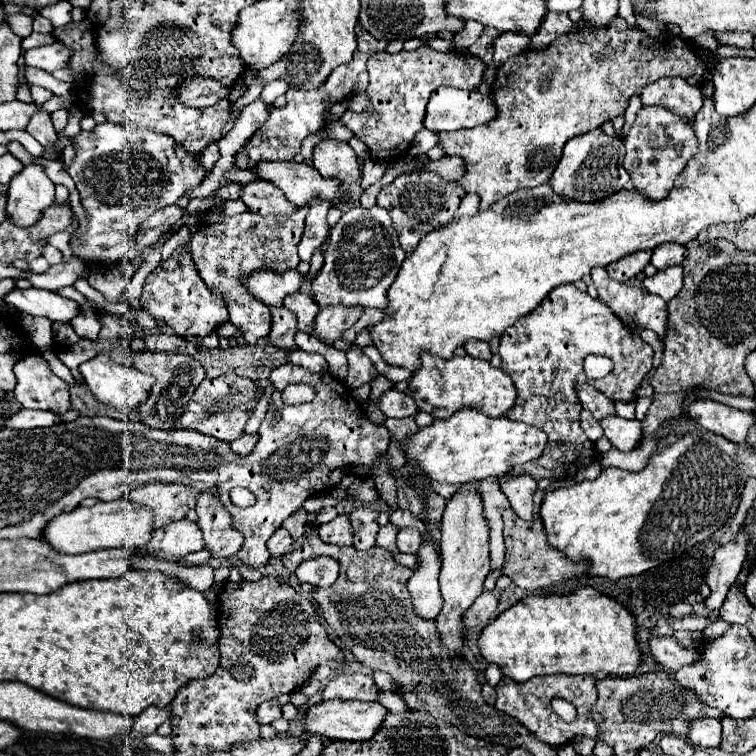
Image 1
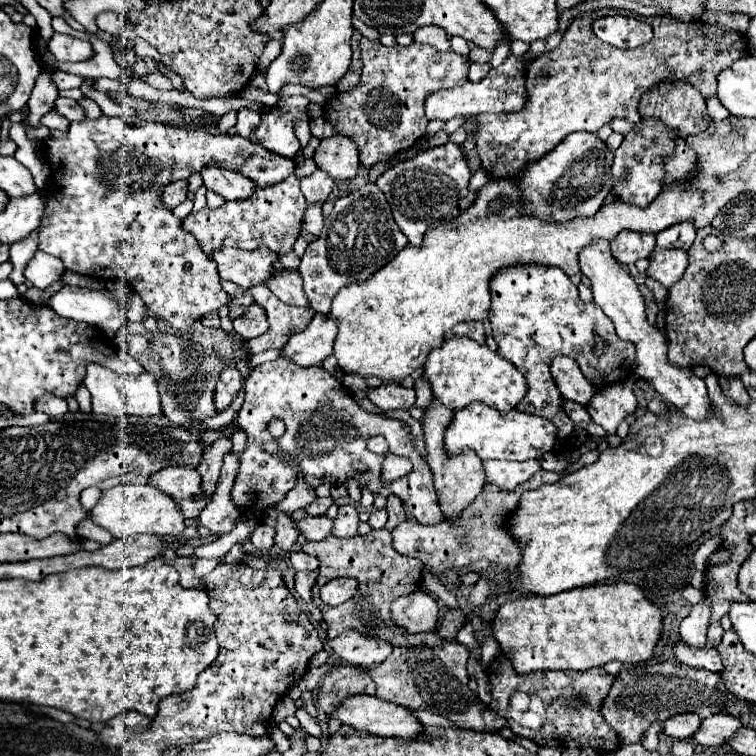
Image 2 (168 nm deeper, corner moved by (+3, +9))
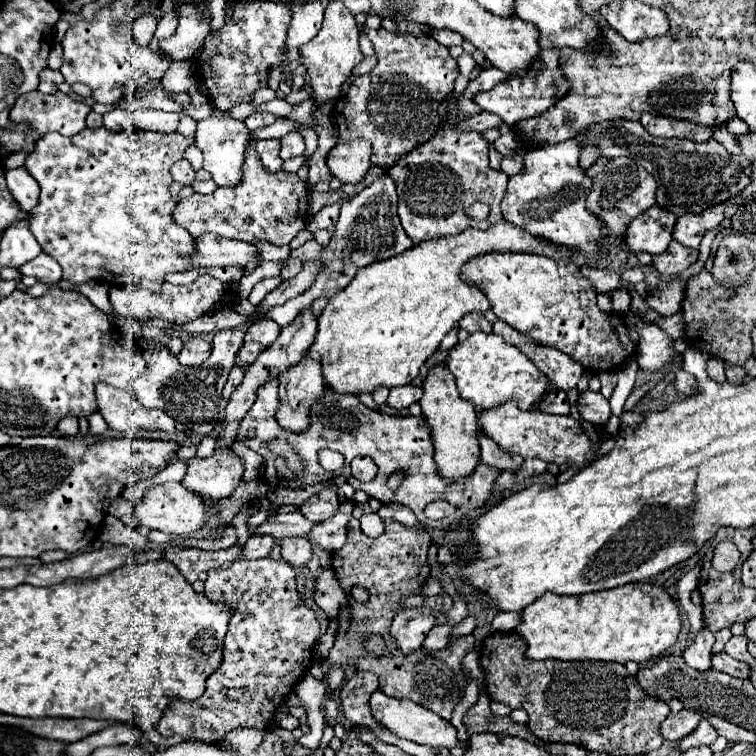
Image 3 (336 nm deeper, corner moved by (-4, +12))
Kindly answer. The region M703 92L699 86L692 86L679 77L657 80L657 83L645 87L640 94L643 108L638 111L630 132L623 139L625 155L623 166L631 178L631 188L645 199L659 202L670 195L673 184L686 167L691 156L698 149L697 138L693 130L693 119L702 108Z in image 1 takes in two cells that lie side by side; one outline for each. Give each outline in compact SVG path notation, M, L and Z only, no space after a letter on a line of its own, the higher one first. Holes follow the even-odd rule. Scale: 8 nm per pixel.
M679 77L657 80L640 94L643 107L662 107L683 121L691 123L702 108L703 92Z
M662 107L640 108L623 142L623 166L631 178L631 188L645 199L654 202L664 200L670 195L675 180L699 147L693 123L683 121Z

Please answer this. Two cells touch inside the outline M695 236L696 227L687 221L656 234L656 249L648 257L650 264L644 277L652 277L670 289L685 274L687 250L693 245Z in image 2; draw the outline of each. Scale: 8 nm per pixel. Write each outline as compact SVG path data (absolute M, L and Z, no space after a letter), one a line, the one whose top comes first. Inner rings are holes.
M685 221L656 234L656 247L688 250L693 245L695 236L696 227L693 222Z
M656 249L651 253L649 267L644 277L652 277L666 289L670 289L685 274L688 254L684 249Z

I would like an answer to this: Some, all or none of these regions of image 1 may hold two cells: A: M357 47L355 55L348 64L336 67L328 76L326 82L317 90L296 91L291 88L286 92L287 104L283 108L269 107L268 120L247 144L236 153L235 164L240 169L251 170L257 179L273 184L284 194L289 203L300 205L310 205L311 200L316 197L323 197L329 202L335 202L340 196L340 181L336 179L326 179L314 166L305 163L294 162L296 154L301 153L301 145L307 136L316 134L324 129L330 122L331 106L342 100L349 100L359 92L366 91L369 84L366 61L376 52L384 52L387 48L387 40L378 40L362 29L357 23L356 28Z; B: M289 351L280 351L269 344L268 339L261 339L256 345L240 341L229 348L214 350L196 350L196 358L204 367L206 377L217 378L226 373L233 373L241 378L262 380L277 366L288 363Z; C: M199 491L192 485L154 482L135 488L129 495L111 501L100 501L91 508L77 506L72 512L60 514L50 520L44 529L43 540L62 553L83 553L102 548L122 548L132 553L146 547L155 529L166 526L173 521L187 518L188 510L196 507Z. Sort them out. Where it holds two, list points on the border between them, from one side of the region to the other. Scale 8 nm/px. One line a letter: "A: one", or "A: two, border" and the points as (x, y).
A: two, border (292, 160), (268, 160), (261, 158), (252, 167), (252, 170)
B: one
C: two, border (128, 496), (137, 503), (147, 505), (151, 509), (155, 528)

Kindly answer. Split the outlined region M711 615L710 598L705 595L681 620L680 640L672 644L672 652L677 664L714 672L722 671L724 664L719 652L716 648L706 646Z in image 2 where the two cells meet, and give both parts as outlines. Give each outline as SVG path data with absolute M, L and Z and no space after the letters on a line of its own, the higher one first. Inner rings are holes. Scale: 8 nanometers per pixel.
M705 595L690 608L686 617L681 620L681 624L679 624L680 640L696 648L706 646L711 615L710 598Z
M678 640L672 644L672 652L677 664L714 672L721 672L724 667L716 648L696 648L684 643L683 640Z

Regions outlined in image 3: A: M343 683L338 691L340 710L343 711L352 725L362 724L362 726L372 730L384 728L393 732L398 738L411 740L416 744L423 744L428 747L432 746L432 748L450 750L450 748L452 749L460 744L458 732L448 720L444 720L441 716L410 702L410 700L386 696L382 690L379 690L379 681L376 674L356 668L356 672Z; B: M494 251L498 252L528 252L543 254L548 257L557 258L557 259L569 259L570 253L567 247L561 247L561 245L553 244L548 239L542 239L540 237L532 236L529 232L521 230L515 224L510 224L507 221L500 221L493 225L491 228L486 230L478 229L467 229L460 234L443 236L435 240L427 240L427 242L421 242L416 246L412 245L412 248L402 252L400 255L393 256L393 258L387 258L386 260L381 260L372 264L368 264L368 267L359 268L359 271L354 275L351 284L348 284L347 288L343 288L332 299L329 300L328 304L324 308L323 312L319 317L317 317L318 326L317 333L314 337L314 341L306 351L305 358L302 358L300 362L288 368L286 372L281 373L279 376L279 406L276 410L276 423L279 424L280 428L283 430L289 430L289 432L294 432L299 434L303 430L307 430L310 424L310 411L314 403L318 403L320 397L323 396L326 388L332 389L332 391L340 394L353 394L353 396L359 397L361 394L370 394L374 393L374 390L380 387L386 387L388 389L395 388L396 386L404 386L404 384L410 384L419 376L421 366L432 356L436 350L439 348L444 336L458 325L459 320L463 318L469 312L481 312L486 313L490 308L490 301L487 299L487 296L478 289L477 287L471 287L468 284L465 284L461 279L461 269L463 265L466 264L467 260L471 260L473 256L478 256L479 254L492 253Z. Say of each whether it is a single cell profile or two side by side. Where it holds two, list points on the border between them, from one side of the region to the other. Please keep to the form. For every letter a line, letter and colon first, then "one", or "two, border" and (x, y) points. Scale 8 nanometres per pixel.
A: two, border (378, 690), (376, 689), (369, 696), (368, 704), (371, 715), (383, 727)
B: two, border (305, 357), (311, 357), (319, 362), (321, 376), (326, 387)

